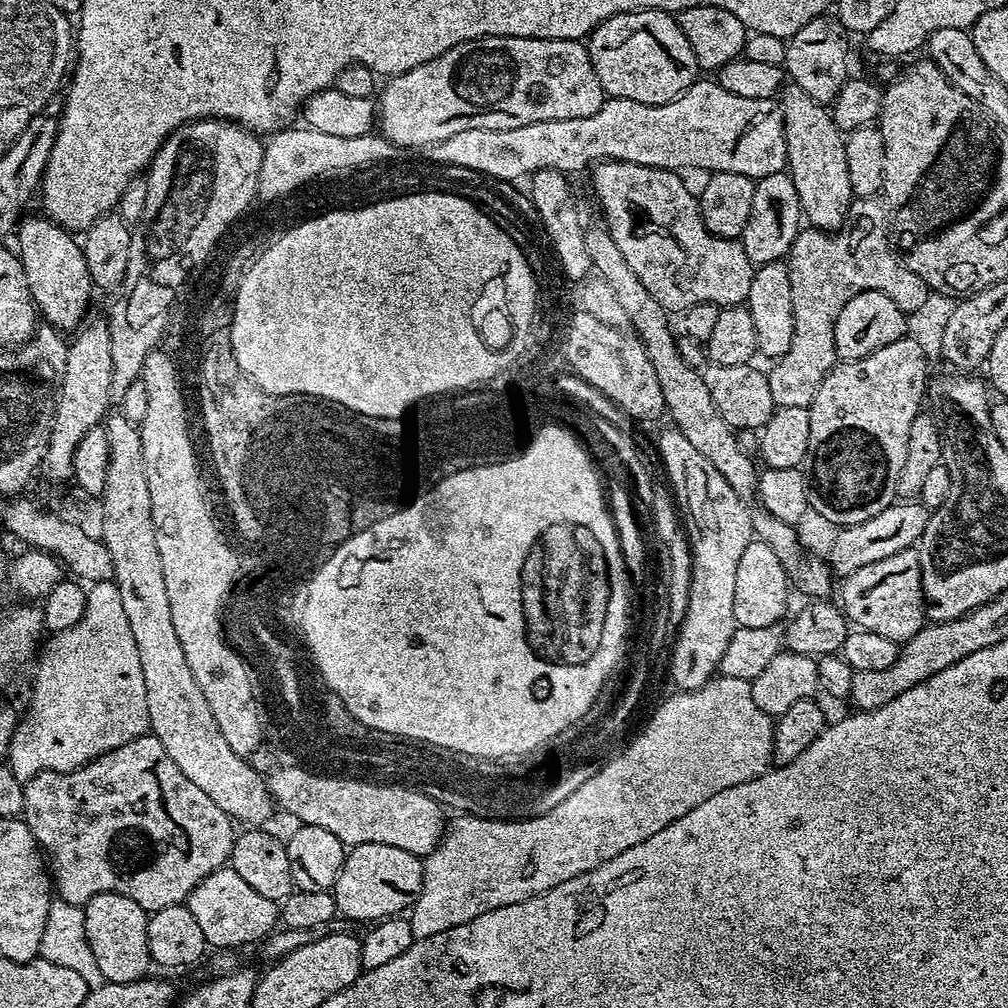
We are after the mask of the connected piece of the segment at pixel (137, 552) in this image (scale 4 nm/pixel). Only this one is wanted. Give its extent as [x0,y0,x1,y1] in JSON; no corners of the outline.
[99,414,274,826]

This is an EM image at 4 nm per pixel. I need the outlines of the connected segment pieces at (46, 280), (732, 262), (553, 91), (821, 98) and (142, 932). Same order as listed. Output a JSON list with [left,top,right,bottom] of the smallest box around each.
[[14,214,94,334],[591,160,754,314],[378,36,606,150],[782,14,850,105],[83,892,150,984]]

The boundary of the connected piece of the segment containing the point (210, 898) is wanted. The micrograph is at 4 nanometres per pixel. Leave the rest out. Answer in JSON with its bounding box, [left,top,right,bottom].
[186,866,280,949]

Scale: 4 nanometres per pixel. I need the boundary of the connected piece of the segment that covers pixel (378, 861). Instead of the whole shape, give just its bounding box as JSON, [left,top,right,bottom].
[334,844,423,922]

